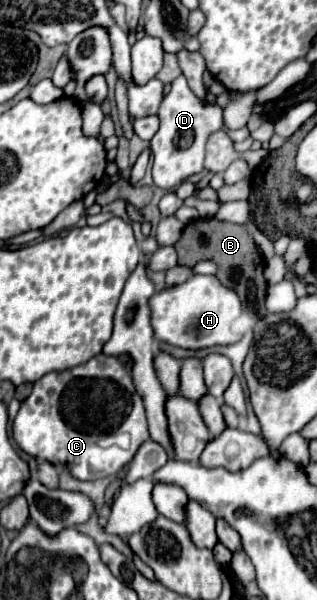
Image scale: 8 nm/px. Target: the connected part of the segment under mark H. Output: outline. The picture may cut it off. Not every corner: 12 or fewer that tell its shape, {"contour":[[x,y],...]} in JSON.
{"contour":[[212,275],[150,301],[154,337],[184,349],[240,341],[242,305]]}

